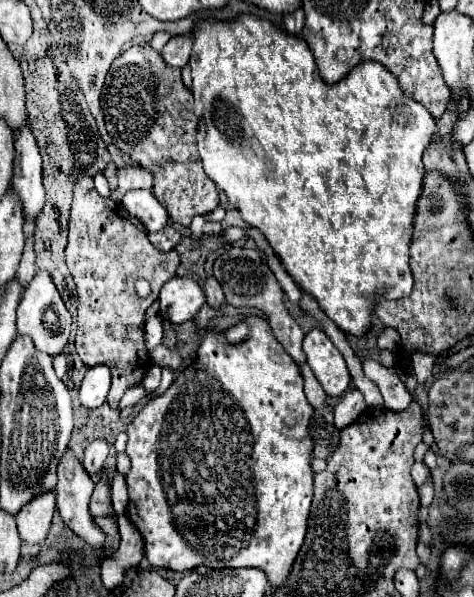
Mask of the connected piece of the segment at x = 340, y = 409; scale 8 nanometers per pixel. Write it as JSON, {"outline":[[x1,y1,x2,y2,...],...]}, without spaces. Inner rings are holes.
{"outline":[[350,389,330,409,334,413,334,425,338,429,344,429,352,425,366,411,366,401,358,389]]}

